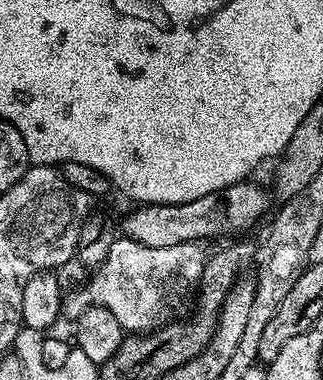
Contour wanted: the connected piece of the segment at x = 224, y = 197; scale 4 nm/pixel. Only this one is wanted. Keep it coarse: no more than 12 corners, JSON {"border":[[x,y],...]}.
{"border":[[234,183],[197,201],[136,206],[122,238],[150,247],[246,232],[266,189]]}

